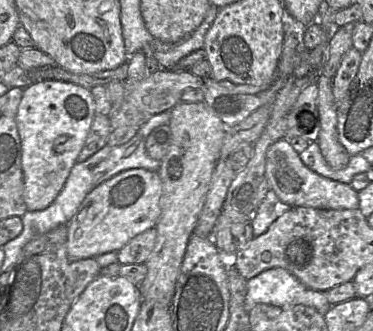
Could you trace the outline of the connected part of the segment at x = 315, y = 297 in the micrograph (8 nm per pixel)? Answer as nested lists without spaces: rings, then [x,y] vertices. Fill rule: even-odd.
[[[271,268],[247,281],[244,308],[247,313],[257,304],[283,307],[304,305],[325,315],[331,308],[325,292],[306,288],[283,268]]]

